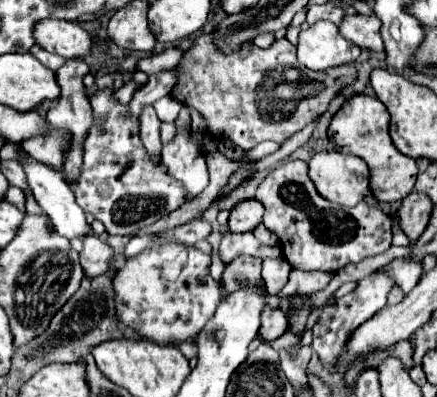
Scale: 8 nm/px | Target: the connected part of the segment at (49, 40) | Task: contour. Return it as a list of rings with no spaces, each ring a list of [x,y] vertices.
[[[43,20],[35,26],[35,42],[63,58],[85,58],[91,52],[91,36],[77,22]]]

